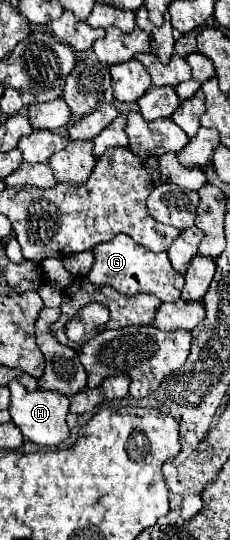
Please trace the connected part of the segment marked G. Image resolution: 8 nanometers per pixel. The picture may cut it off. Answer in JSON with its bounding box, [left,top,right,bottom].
[89,234,183,302]

